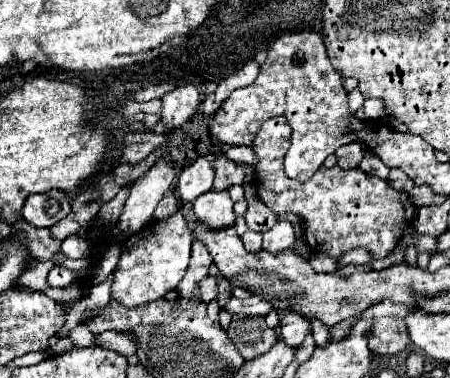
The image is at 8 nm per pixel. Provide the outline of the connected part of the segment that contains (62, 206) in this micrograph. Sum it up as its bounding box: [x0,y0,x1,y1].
[21,190,71,228]

